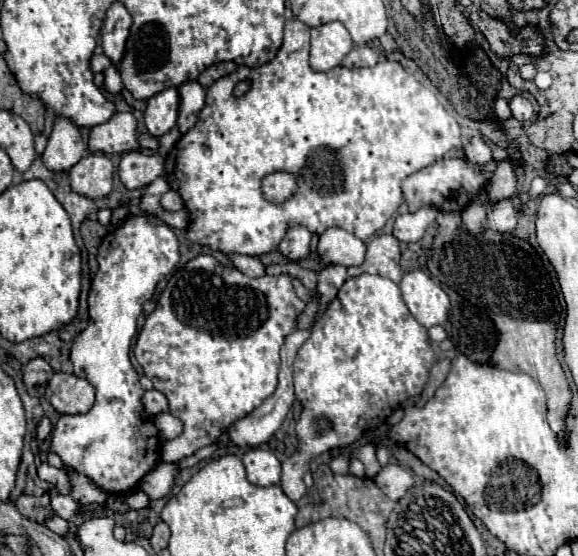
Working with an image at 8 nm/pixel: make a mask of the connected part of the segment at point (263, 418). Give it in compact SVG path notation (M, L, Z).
M295 330L293 334L289 334L285 338L285 344L281 346L281 370L279 370L279 384L277 384L277 390L271 398L267 398L257 410L253 410L253 414L237 420L233 426L229 426L227 434L229 434L229 442L233 446L239 446L239 448L245 448L245 446L261 446L265 444L273 432L283 424L295 396L293 396L293 360L297 356L297 350L301 348L301 344L309 338L309 330Z

